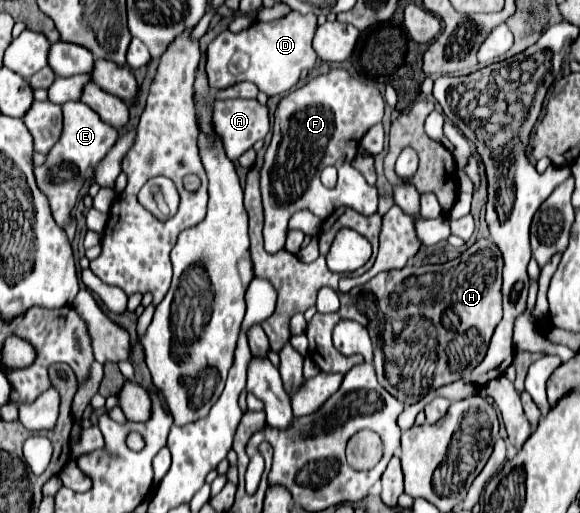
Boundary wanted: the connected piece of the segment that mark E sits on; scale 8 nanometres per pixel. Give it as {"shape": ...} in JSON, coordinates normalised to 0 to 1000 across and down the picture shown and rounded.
{"shape":[[[117,197],[107,205],[107,216],[110,216],[110,259],[107,259],[103,275],[90,287],[90,294],[79,302],[79,322],[62,326],[66,365],[79,376],[83,392],[86,392],[90,423],[103,442],[110,442],[117,435],[121,411],[131,396],[138,365],[152,349],[159,349],[166,322],[179,310],[179,302],[186,302],[186,294],[193,290],[193,283],[203,271],[203,255],[197,248],[190,248],[186,240],[179,240],[166,224],[166,216],[159,216],[141,197]]]}

